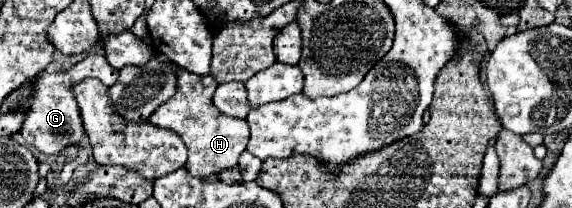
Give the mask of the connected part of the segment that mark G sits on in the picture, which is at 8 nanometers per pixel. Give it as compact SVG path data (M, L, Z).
M91 53L67 71L59 71L53 75L43 71L43 75L35 77L31 107L29 107L23 127L21 127L21 135L27 141L27 145L33 145L37 151L41 151L45 155L55 155L55 153L61 153L63 149L67 149L69 145L79 145L79 141L85 139L81 113L79 113L79 107L77 107L77 101L73 95L73 85L77 85L85 77L97 77L97 79L103 79L105 85L113 85L119 77L119 71L109 65L105 55Z

